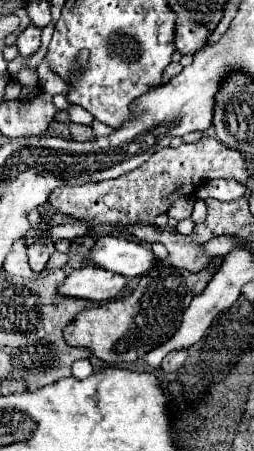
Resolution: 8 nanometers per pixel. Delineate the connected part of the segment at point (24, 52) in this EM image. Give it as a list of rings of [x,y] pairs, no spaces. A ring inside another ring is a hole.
[[[27,26],[23,32],[21,32],[21,36],[17,38],[17,46],[19,46],[19,54],[21,56],[29,56],[29,54],[33,54],[37,48],[39,48],[39,44],[41,44],[41,28],[37,28],[37,26]]]

